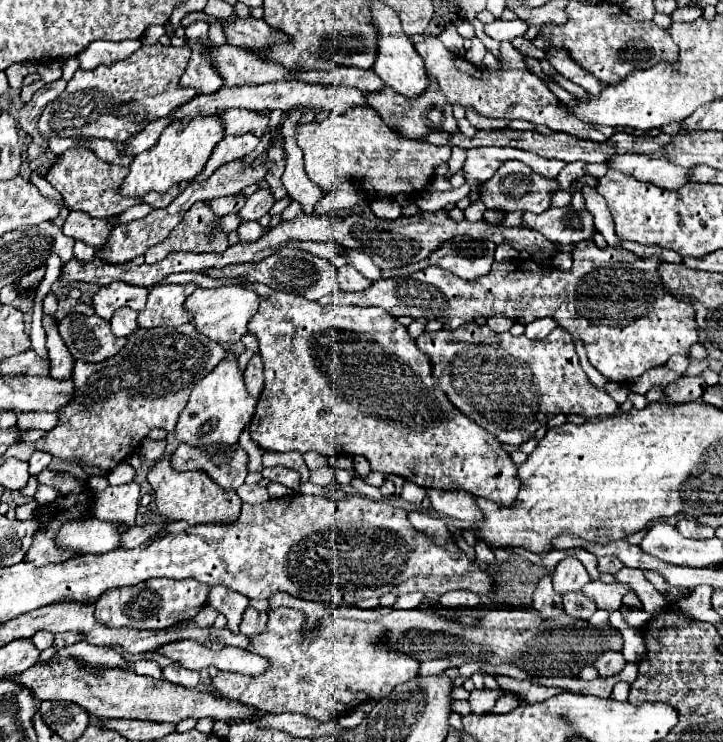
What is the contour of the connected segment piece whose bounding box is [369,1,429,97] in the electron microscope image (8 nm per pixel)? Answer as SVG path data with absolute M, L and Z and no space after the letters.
M371 1L369 9L371 9L371 25L377 29L377 61L373 65L373 71L383 79L383 83L387 87L395 89L397 93L401 93L405 97L421 95L429 85L427 73L423 67L423 59L413 49L411 37L407 37L405 31L401 29L399 15L389 5L383 5L381 1L379 3Z

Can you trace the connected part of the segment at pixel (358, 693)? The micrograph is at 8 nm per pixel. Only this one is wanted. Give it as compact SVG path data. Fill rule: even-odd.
M273 609L269 613L267 629L251 639L249 651L255 651L273 661L273 667L259 677L243 677L239 673L219 671L213 677L213 687L227 699L239 701L263 713L301 713L317 721L331 721L343 711L351 711L369 699L383 699L393 687L407 683L417 675L419 661L385 649L373 647L383 627L377 623L363 623L341 619L337 615L325 617L317 629L315 639L301 635L303 613L295 609Z

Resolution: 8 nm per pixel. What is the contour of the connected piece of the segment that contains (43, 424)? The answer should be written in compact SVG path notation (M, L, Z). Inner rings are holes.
M17 413L17 429L25 431L25 429L53 429L57 425L57 413Z

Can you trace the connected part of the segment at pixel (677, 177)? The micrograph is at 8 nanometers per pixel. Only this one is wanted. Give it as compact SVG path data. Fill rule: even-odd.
M619 155L605 163L609 169L619 169L637 181L647 181L651 185L659 185L661 189L679 189L687 183L689 175L689 169L671 165L667 159L649 159L643 155Z

